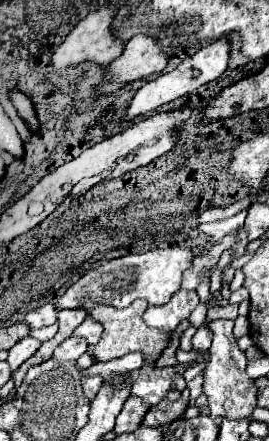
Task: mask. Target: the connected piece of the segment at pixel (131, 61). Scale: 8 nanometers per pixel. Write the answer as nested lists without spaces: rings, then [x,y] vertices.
[[[137,34],[125,44],[123,54],[113,64],[109,64],[107,78],[97,88],[97,94],[113,92],[129,82],[147,78],[155,72],[163,72],[167,62],[167,52],[153,36]]]

